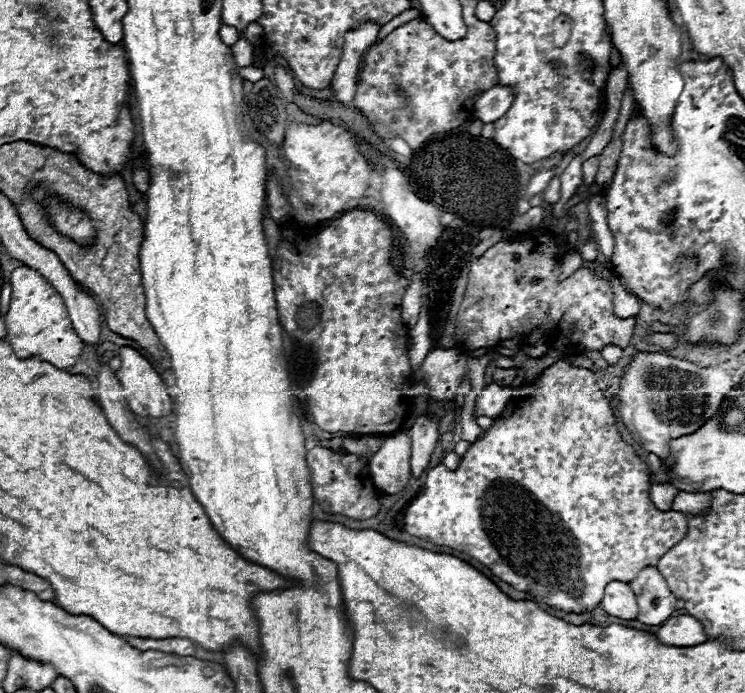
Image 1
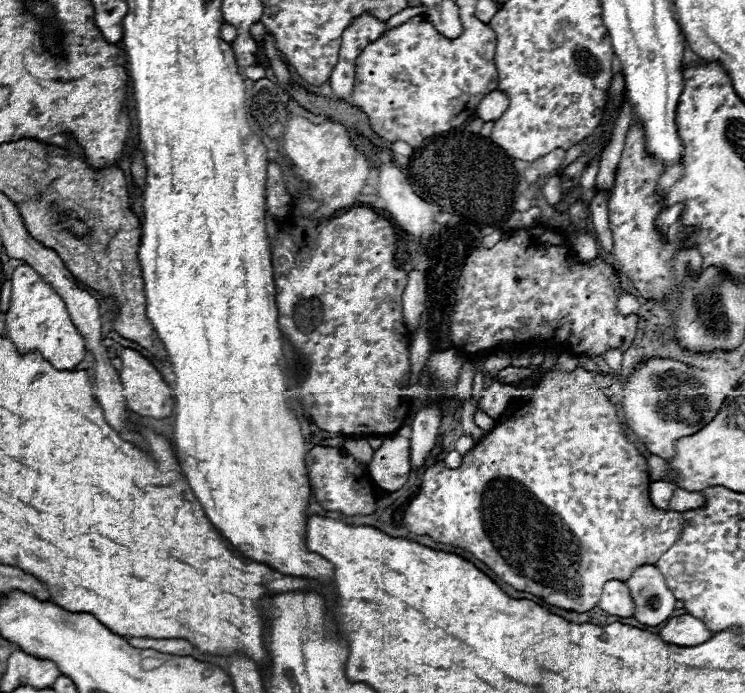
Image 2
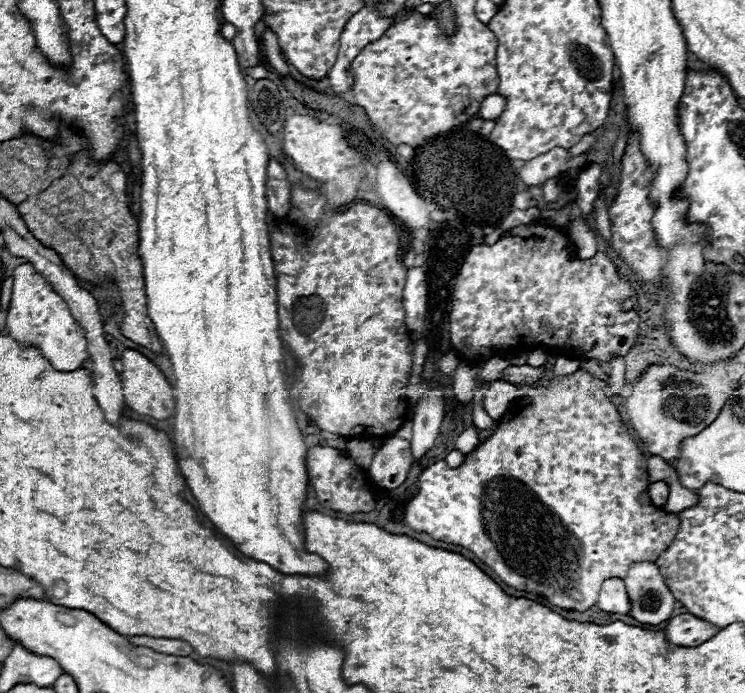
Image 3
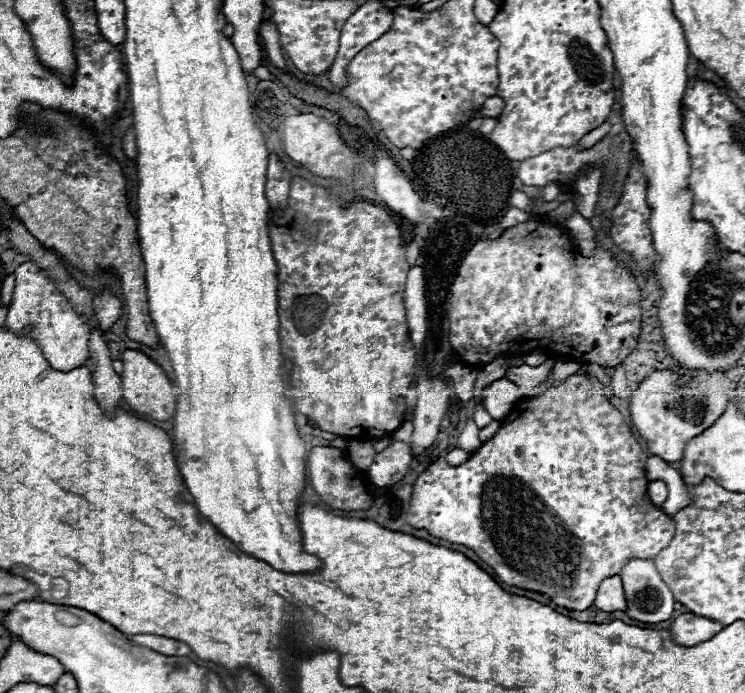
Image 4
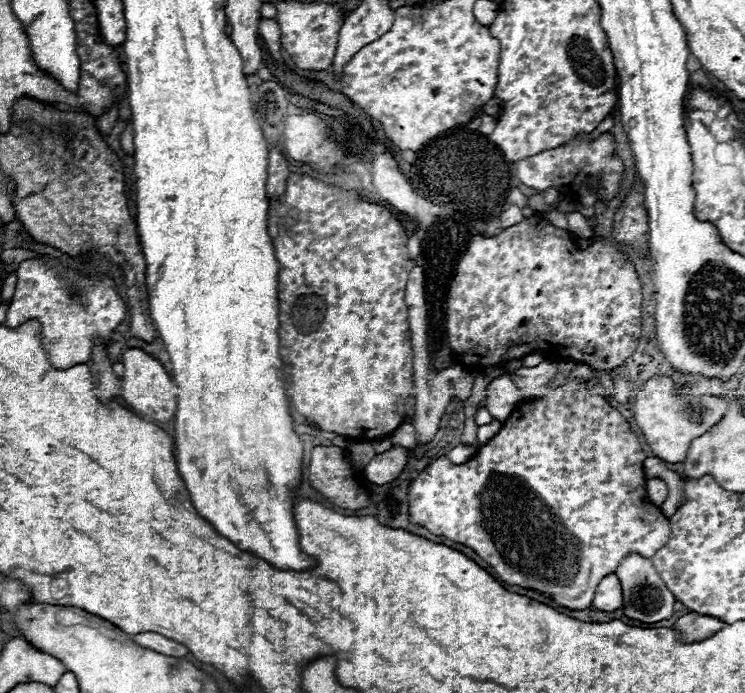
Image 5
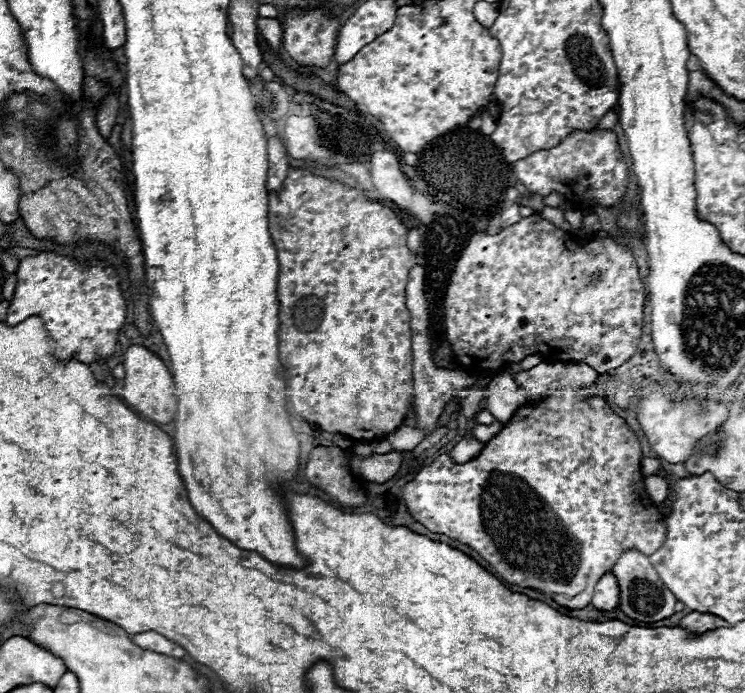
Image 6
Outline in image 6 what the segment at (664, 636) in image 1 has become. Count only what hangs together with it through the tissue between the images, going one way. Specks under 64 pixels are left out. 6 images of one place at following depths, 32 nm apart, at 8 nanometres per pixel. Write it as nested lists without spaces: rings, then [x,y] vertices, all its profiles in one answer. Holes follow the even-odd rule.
[[[692,612],[686,618],[680,620],[680,626],[690,630],[690,632],[706,632],[706,630],[714,630],[714,628],[722,628],[728,626],[726,620],[712,616],[712,614],[702,614],[702,612]]]

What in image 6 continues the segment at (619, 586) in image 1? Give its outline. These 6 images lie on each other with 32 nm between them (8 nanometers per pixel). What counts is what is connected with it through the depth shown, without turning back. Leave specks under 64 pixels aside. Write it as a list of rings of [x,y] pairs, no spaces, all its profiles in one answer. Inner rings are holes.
[[[606,572],[598,584],[594,586],[594,596],[592,596],[592,606],[598,610],[614,610],[620,602],[620,588],[612,572]]]

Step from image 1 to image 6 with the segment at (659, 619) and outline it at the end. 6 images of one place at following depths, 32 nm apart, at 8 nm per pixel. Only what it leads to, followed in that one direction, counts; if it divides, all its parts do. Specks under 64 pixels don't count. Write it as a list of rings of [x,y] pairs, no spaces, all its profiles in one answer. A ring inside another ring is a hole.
[[[626,550],[620,554],[620,558],[616,560],[616,564],[612,566],[612,574],[618,580],[620,586],[620,610],[640,622],[658,622],[664,618],[670,618],[674,614],[674,606],[676,606],[676,596],[662,584],[662,580],[658,578],[654,566],[650,564],[650,560],[638,552],[638,550]]]

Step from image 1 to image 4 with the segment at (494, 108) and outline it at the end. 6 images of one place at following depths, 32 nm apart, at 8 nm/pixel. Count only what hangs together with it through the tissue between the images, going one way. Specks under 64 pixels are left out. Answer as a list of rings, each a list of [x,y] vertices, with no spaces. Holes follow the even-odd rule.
[[[492,96],[492,98],[488,98],[488,100],[482,104],[480,112],[482,112],[482,116],[498,118],[498,116],[500,116],[500,112],[502,112],[502,108],[504,108],[504,100],[502,100],[502,98],[498,98],[498,96]]]

